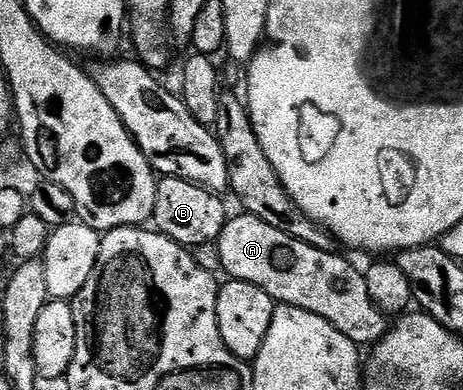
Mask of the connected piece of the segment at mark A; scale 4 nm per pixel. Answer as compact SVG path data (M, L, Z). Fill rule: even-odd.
M243 211L240 217L232 216L223 226L217 236L219 245L219 265L227 272L226 276L232 281L244 281L253 283L253 287L259 287L271 296L272 301L280 305L292 305L301 307L321 319L325 319L337 331L344 333L356 346L370 346L379 340L389 328L388 318L367 300L366 292L361 286L360 278L355 277L351 265L343 257L331 253L327 249L318 249L301 239L291 237L285 231L257 219L253 214Z

